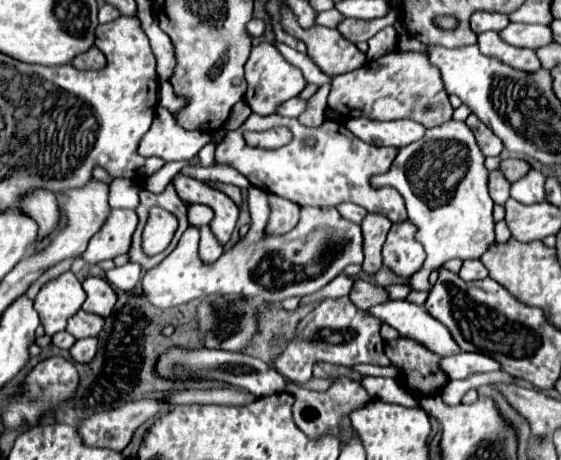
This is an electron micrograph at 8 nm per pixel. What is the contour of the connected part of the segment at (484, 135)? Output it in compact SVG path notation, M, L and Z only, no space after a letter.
M471 113L471 115L467 117L467 125L469 125L471 131L475 133L475 139L477 139L477 143L479 143L479 147L481 147L481 151L483 151L485 157L493 157L493 155L499 155L499 153L503 151L501 139L495 137L495 135L489 131L489 127L485 127L485 123L481 123L481 121L477 119L477 115Z

